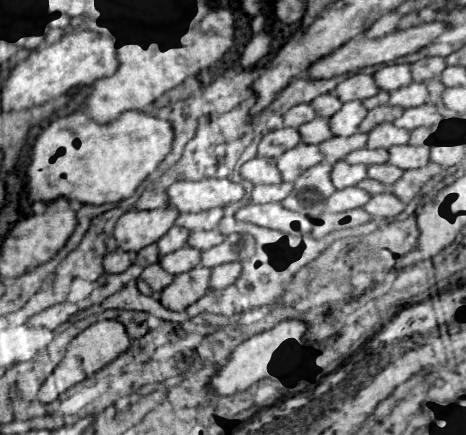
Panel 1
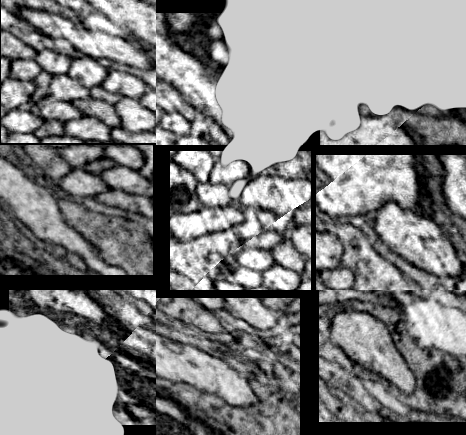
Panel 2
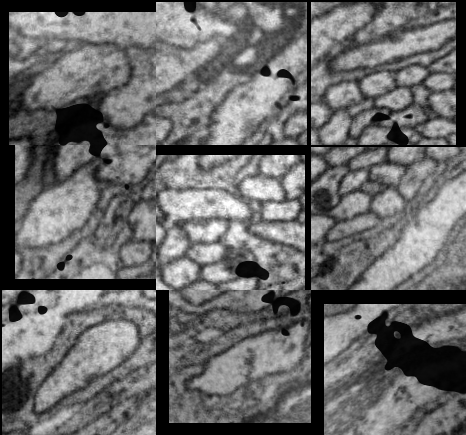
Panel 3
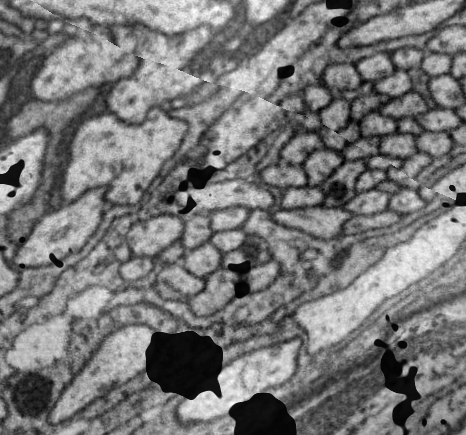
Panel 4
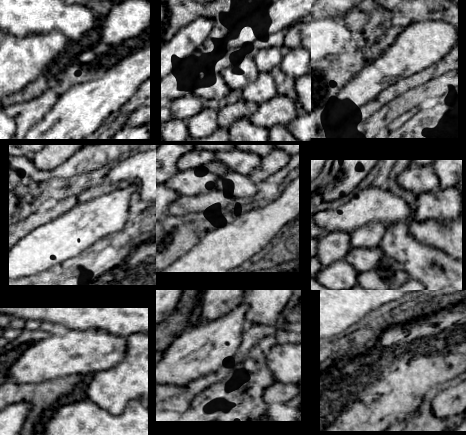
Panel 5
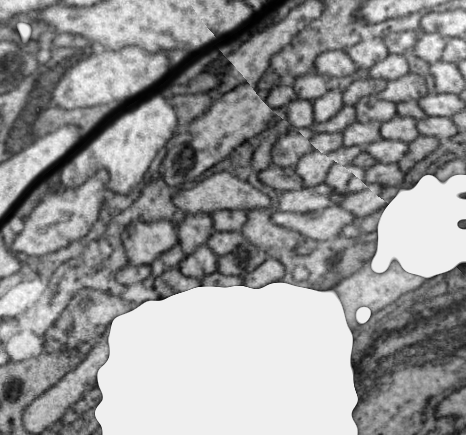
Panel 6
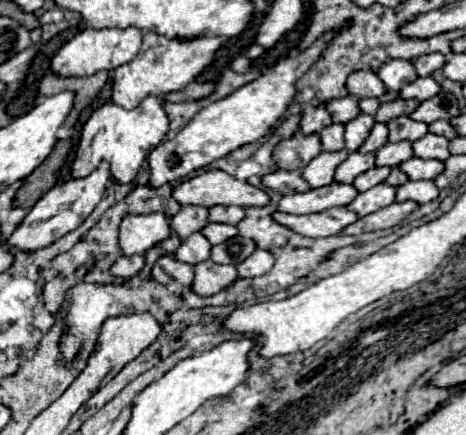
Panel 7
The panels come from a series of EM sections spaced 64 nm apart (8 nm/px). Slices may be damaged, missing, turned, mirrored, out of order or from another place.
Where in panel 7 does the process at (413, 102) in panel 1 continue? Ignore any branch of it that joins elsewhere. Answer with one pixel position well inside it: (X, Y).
(423, 89)

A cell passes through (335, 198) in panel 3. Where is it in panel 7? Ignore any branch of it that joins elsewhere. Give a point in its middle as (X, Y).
(355, 164)

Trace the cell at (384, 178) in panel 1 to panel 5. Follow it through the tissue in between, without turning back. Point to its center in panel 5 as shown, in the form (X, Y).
(243, 163)

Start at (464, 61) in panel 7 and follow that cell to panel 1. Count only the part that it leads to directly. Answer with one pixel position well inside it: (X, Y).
(454, 76)

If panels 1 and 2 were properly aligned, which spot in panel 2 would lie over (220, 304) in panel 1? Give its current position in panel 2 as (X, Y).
(221, 322)

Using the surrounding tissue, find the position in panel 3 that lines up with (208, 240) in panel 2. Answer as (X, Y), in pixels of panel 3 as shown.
(280, 250)

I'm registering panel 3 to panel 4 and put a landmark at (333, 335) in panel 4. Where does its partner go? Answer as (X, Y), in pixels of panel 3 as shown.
(331, 352)

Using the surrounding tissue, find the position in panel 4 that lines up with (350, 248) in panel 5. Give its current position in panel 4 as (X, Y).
(216, 229)

